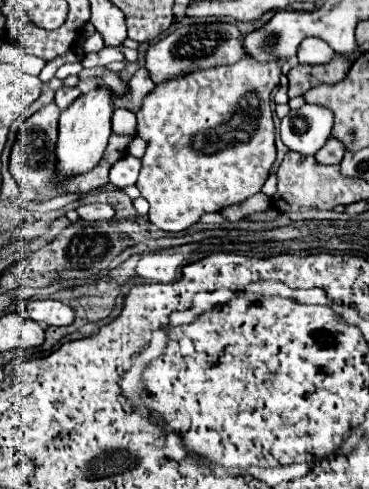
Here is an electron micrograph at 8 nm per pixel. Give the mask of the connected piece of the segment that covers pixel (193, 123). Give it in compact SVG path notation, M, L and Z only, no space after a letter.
M242 57L234 65L194 71L186 77L164 81L142 103L138 117L138 137L148 143L142 157L136 187L150 203L148 219L162 231L184 231L204 213L220 213L230 205L240 205L248 197L260 193L270 169L276 161L274 121L270 111L270 93L280 83L280 63L270 61L258 65L250 57Z

